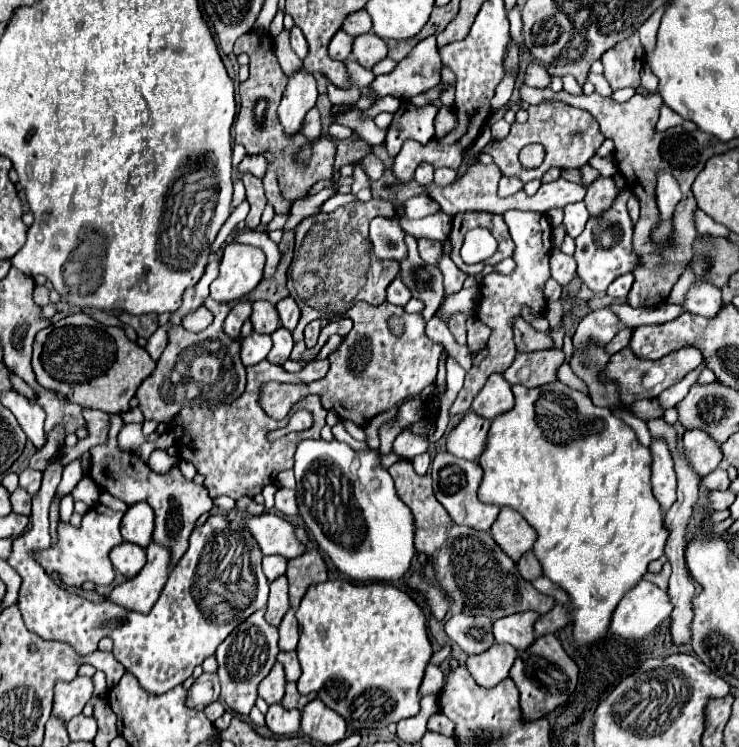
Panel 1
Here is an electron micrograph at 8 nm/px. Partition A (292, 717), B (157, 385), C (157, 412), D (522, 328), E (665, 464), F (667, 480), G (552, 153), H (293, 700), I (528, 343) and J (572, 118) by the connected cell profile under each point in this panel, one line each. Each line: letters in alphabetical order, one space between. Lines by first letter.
A
B C
D I
E F
G J
H

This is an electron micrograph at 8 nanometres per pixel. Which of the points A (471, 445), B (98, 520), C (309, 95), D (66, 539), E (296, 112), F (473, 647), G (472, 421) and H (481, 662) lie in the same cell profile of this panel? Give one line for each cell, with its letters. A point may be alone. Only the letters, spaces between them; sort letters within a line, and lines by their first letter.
A G
B D
C E
F
H

